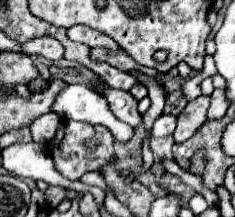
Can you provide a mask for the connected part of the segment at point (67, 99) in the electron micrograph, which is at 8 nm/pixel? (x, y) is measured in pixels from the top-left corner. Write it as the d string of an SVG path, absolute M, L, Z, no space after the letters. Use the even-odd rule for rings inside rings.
M69 84L65 92L61 90L59 94L61 96L53 106L55 114L65 114L65 118L81 120L87 124L103 124L120 142L127 142L132 138L134 129L121 120L115 120L103 94L83 84Z

